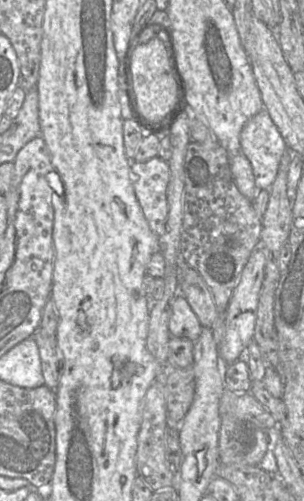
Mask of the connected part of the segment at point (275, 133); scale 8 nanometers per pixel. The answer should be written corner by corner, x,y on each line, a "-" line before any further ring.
265,108
246,122
239,141
241,153
251,163
256,189
269,190
287,146

